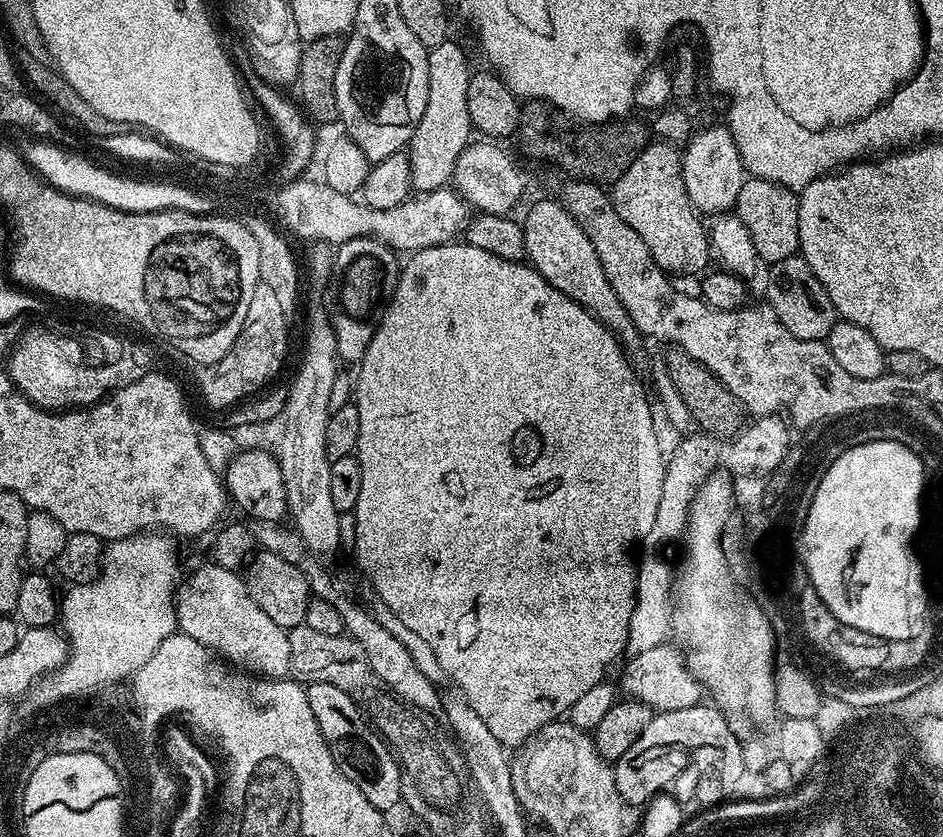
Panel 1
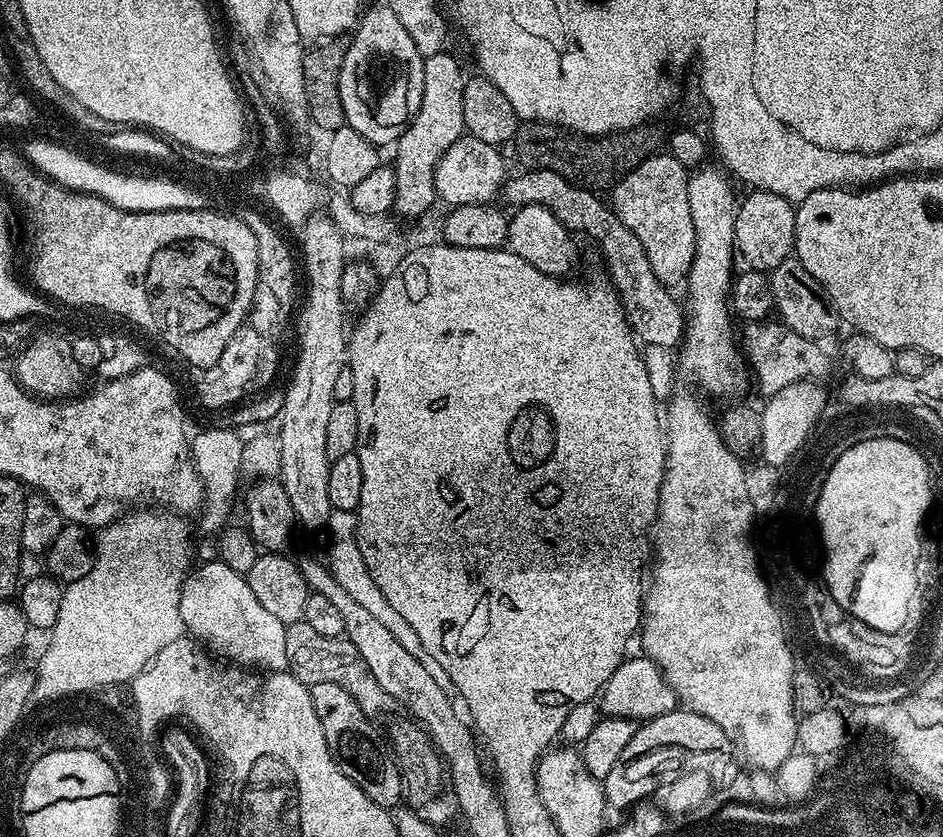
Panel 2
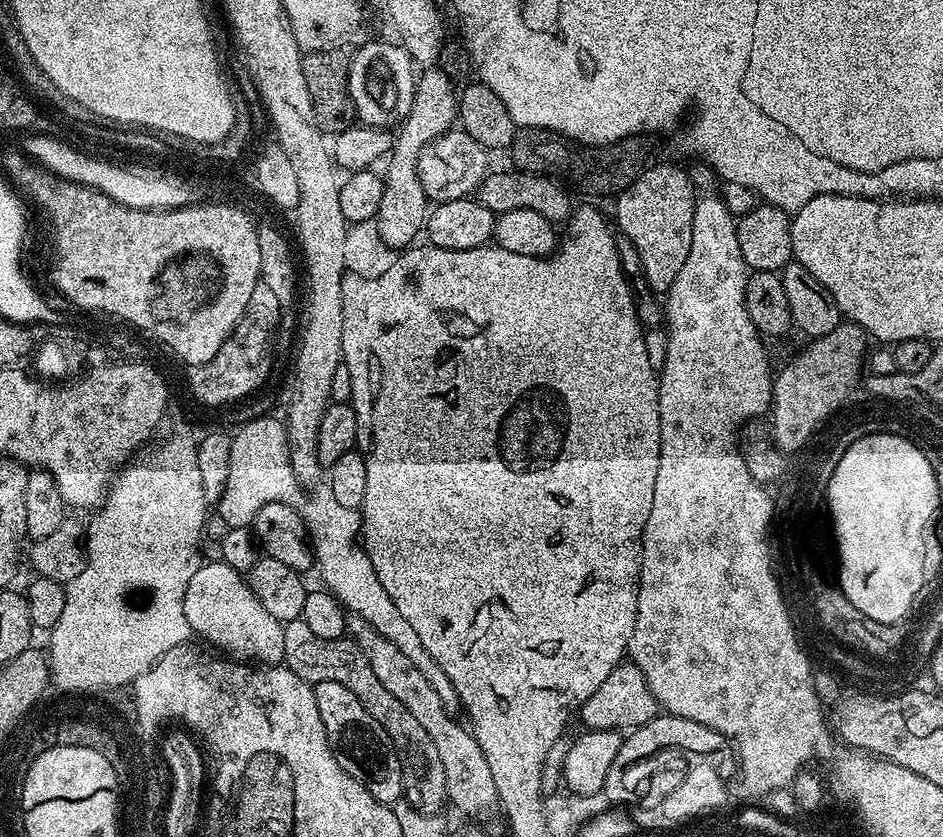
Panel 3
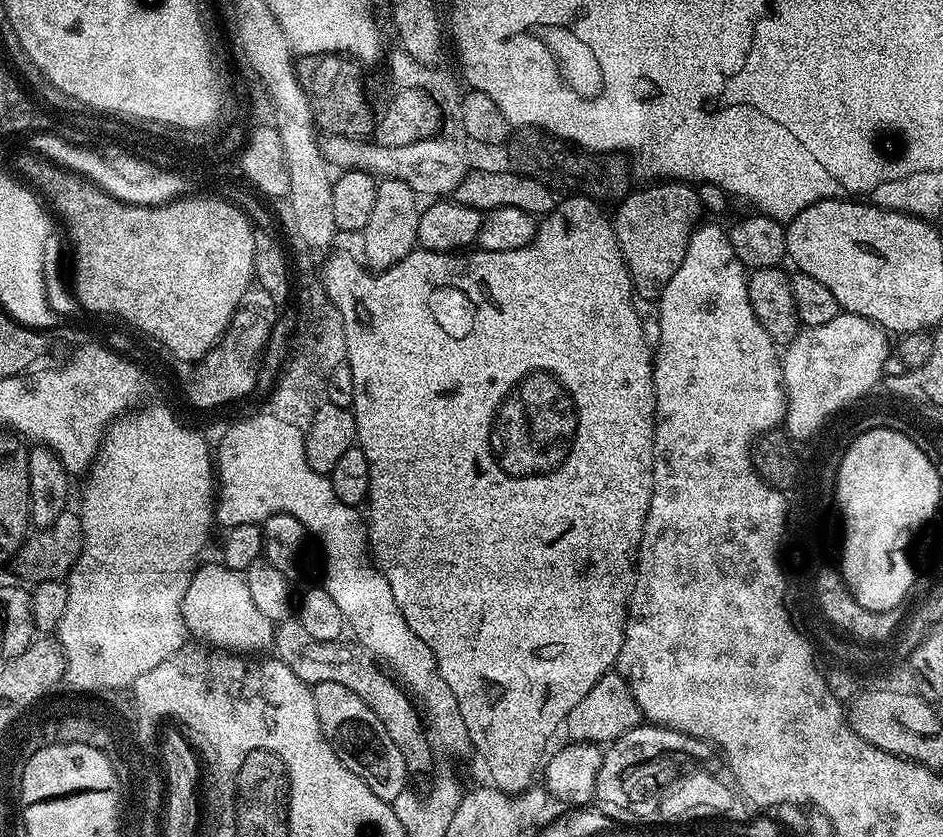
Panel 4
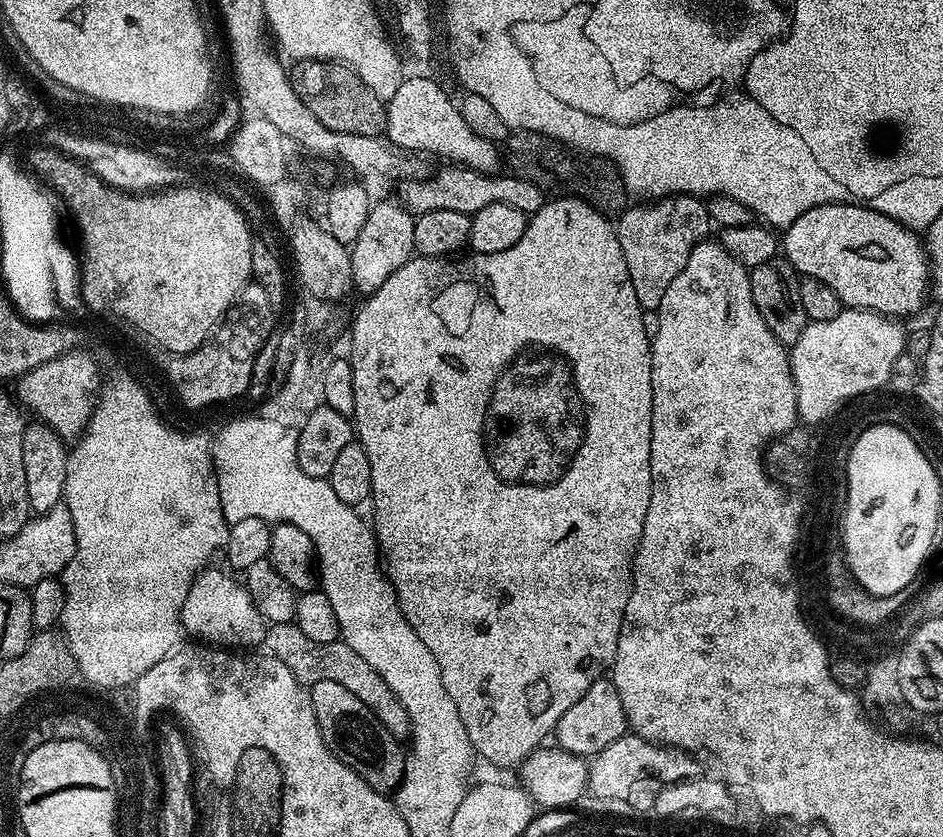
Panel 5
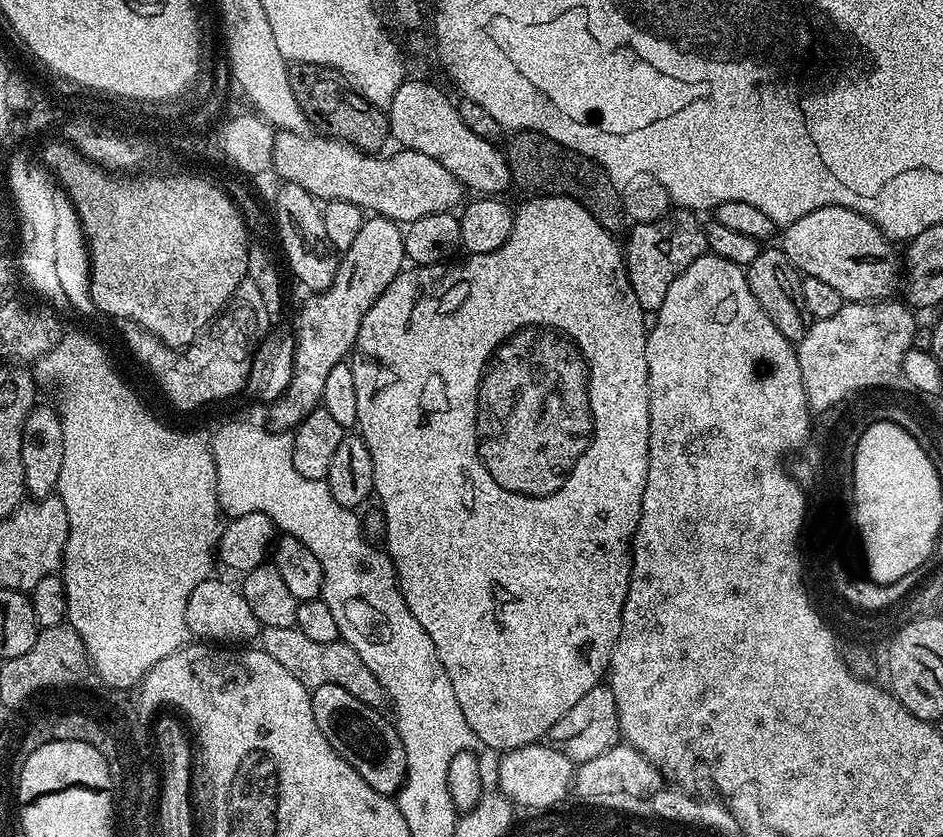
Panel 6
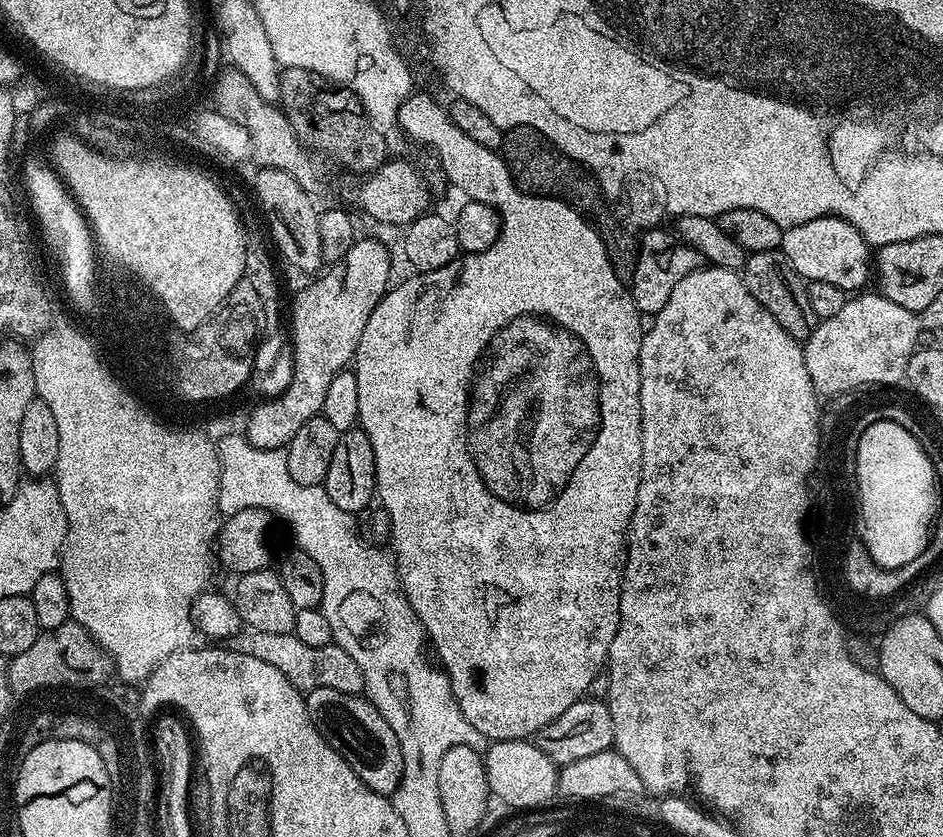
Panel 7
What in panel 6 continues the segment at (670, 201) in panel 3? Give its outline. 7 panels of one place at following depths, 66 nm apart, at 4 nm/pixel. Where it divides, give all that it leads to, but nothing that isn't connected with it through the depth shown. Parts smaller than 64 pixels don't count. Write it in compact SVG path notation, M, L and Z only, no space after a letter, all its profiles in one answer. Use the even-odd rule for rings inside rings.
M672 210L667 215L645 224L636 224L627 233L626 263L630 286L634 286L634 298L638 298L640 307L646 311L658 311L662 302L666 302L666 290L670 282L690 266L700 256L708 252L708 239L704 233L704 224L697 213L691 210Z

